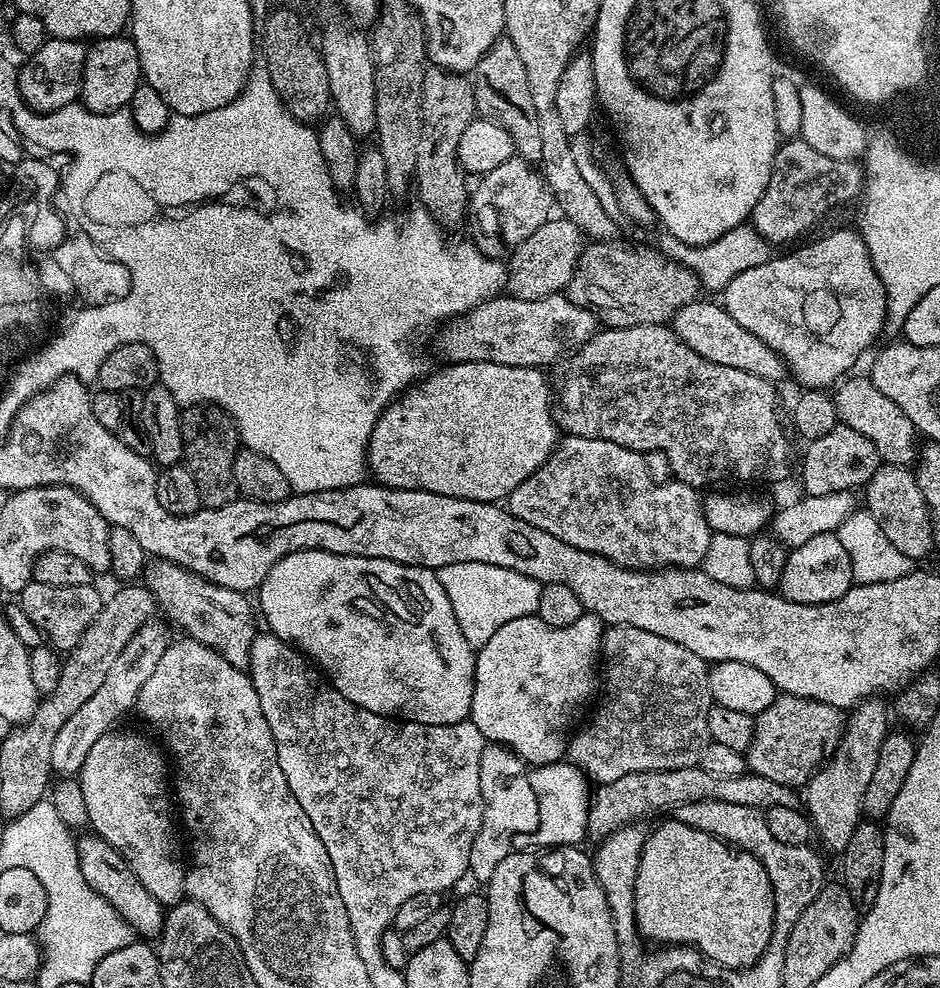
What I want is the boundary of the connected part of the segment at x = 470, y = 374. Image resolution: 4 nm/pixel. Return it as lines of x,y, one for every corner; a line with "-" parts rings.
462,362
461,364
448,364
440,366
437,372
429,371
423,377
422,382
403,391
391,404
385,408
384,413
378,418
371,436
368,438
366,449
366,468
369,473
374,475
375,483
384,485
385,488
405,488
406,490
426,490
434,494
442,494
450,498
466,498
467,500
477,500
494,504
507,501
508,495
534,470
538,470
550,458
550,454
558,443
558,425
554,415
554,392
548,389
548,380
545,374
538,368
527,368
526,366
502,366
498,362

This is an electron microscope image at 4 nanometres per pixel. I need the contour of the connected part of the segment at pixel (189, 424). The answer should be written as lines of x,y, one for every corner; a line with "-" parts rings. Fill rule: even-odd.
189,404
180,413
180,429
184,443
183,463
197,484
201,505
217,508
237,499
234,458
242,445
240,431
230,413
217,404

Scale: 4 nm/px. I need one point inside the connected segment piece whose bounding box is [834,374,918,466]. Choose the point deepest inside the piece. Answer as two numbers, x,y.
859,404

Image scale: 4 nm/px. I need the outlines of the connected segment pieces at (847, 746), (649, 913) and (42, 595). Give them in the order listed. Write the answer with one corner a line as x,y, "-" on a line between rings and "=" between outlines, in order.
869,698
867,700
861,700
859,704
857,704
854,708
851,709
847,713
846,716
846,727
844,730
844,735
840,737
840,744
836,747
835,752
829,755
827,761
821,764
820,769
815,772
811,778
808,779
806,787
803,789
802,792
802,800
804,800
808,805
806,805
806,811
808,813
808,819
812,821
812,826
815,832
815,835
818,837
820,836
820,840
822,843
825,844
826,847
829,848
830,851
836,852
835,854
843,853
844,847
846,846
846,842
850,842
850,834
854,834
854,830
856,827
862,823
862,817
864,816
864,807
862,806
862,798
866,798
866,786
870,783
870,778
874,774
874,765
878,762
878,754
882,750
882,742
884,739
888,737
888,733
890,731
890,725
888,725
888,712
890,716
890,708
883,704
883,699
880,698
=
675,818
662,821
653,832
647,833
636,875
636,927
645,941
651,942
653,940
653,945
656,946
691,946
696,948
705,958
721,964
723,968
743,970
749,964
755,964
756,959
768,949
773,926
774,890
770,886
770,878
766,874
762,862
758,862
758,858
754,858
754,854
743,852
741,848
735,848
733,844
727,844
726,841
719,840
716,836
706,834
706,830
694,830
694,826
686,826
686,822
=
31,580
18,594
18,603
22,610
26,610
26,618
30,618
30,622
34,622
34,626
38,626
40,633
46,637
47,643
56,652
67,654
78,646
82,634
86,634
86,630
102,610
105,597
100,596
96,587
95,583
82,586
45,586
42,582

